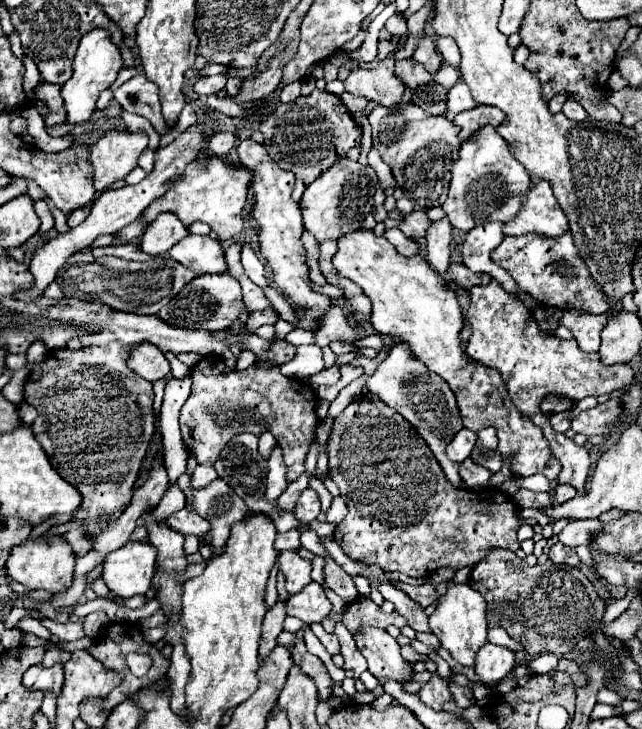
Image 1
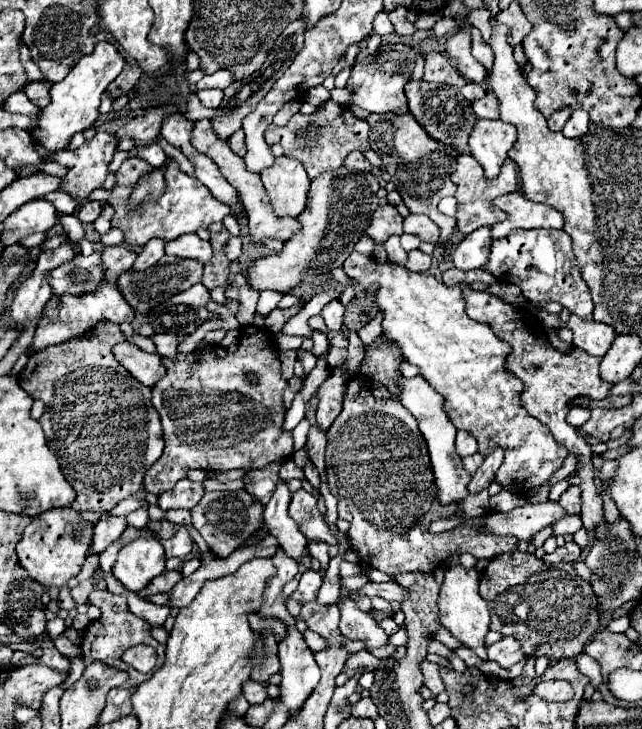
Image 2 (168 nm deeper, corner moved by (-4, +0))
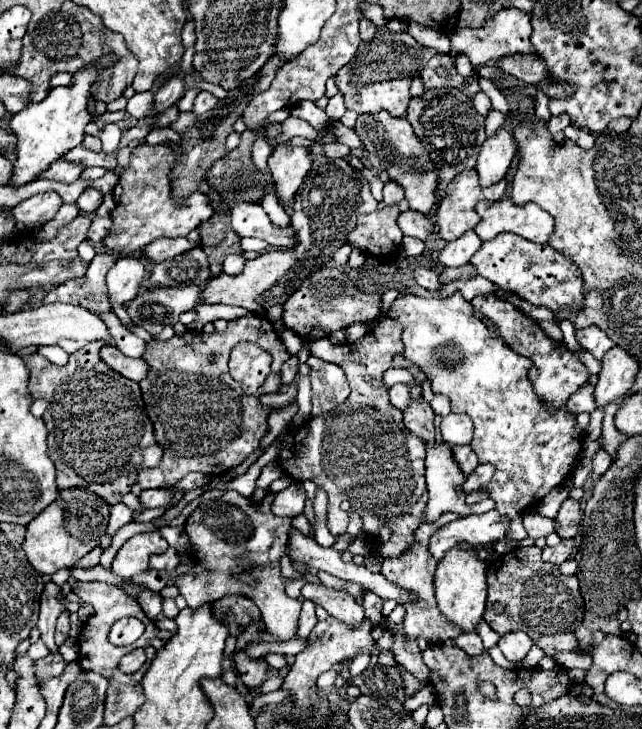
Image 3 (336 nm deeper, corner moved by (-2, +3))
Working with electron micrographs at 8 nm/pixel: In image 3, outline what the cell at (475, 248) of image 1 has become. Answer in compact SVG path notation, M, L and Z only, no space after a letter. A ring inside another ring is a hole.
M469 230L465 232L465 236L445 244L445 248L439 252L439 262L443 266L463 266L471 260L471 256L479 250L479 246L481 246L479 236L473 230Z

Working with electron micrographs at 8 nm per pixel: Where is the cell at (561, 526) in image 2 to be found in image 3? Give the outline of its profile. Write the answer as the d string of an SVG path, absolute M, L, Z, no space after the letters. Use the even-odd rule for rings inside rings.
M525 514L523 528L531 538L541 538L555 532L555 520L545 520L543 516L537 514Z

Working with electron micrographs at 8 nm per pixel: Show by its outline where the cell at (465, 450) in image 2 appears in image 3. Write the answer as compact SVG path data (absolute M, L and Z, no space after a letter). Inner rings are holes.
M449 414L443 418L441 426L441 436L447 444L469 444L473 438L473 422L465 414Z

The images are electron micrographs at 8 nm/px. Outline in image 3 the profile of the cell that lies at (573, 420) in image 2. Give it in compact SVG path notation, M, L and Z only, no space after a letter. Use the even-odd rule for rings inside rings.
M583 384L569 400L567 400L569 412L581 414L581 412L593 412L597 410L597 404L593 400L593 384Z

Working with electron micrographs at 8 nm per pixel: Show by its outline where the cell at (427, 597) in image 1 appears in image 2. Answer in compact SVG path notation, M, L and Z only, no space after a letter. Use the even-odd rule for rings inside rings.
M389 581L389 583L367 583L365 587L363 587L363 591L351 591L351 595L369 595L369 597L383 597L383 599L387 599L387 601L403 601L405 597L407 597L407 589L403 589L401 585L397 585L397 583L393 583L393 581Z

